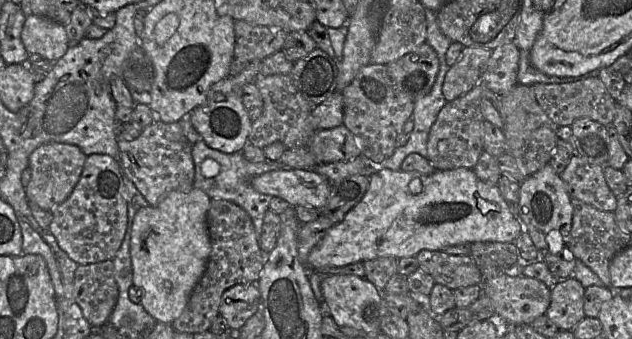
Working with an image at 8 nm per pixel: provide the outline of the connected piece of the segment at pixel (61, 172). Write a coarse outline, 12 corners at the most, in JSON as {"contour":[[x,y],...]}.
{"contour":[[50,142],[29,156],[28,202],[52,212],[72,193],[86,157]]}

